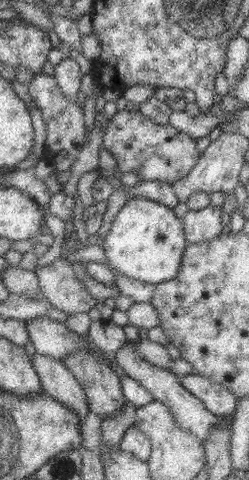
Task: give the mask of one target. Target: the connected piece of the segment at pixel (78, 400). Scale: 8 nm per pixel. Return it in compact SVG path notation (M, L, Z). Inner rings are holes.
M35 353L30 360L45 394L73 409L81 422L90 410L85 394L73 373L69 372L60 360L49 358L49 356Z

